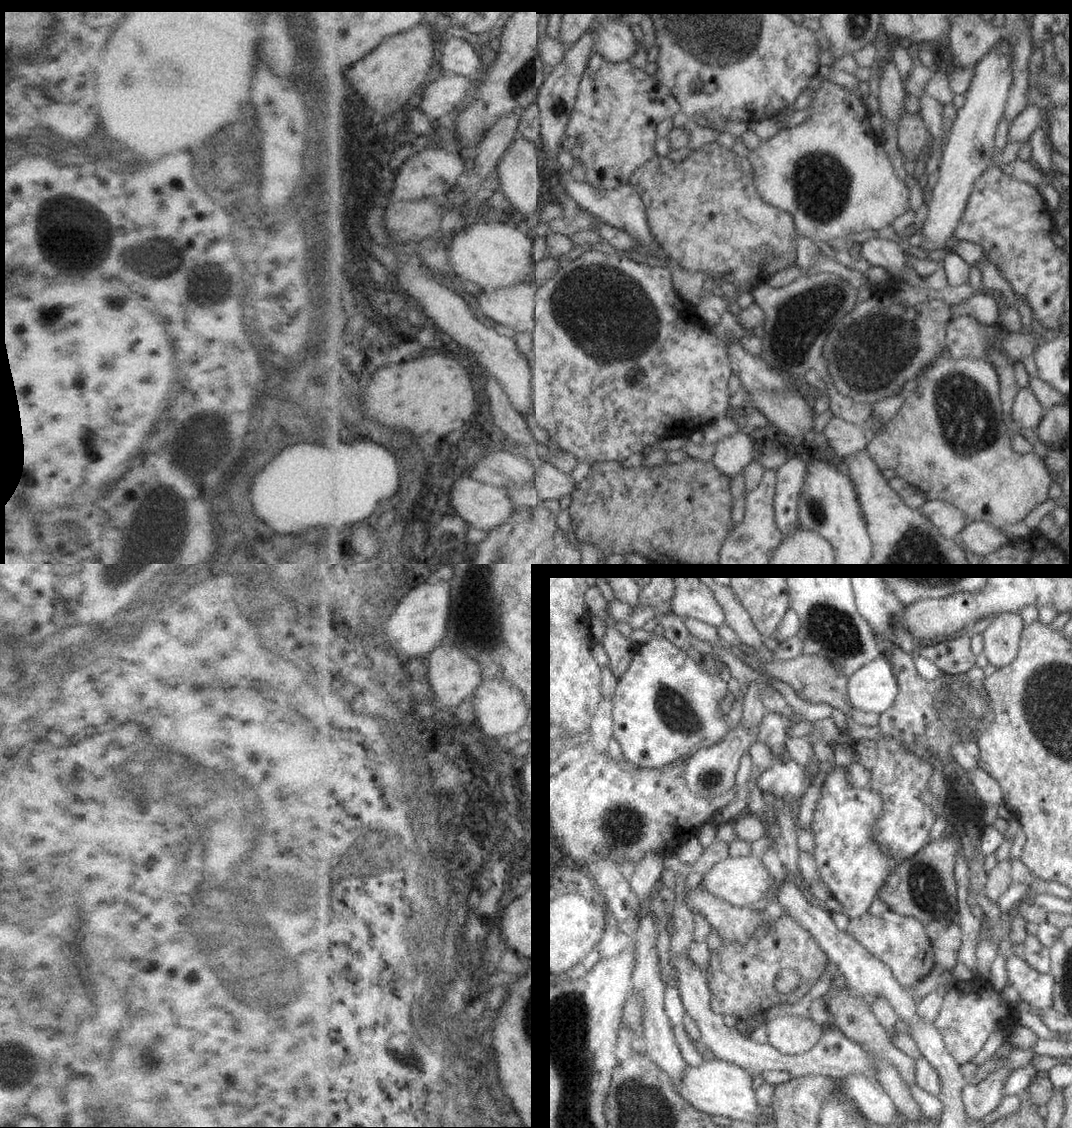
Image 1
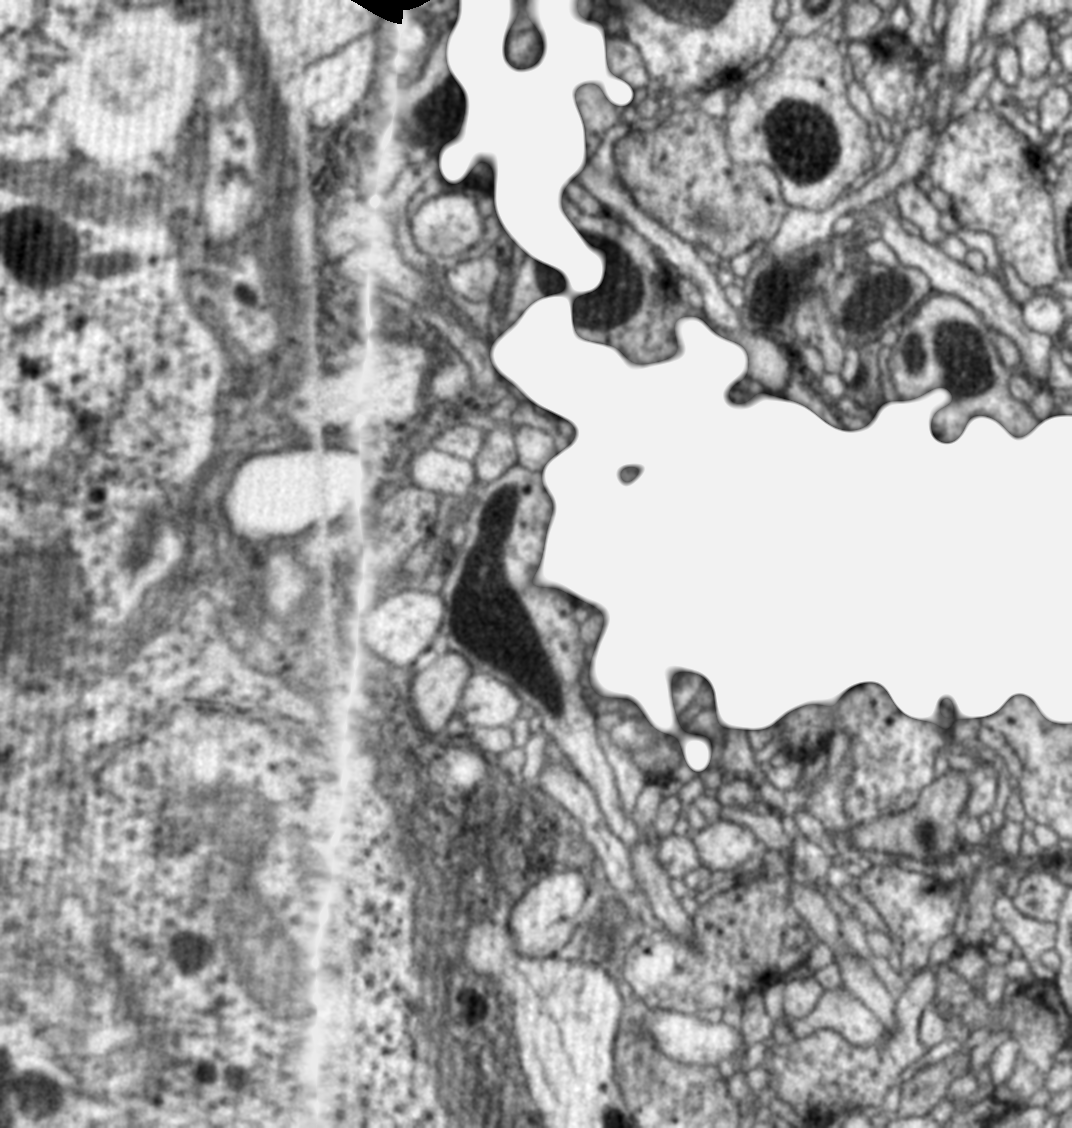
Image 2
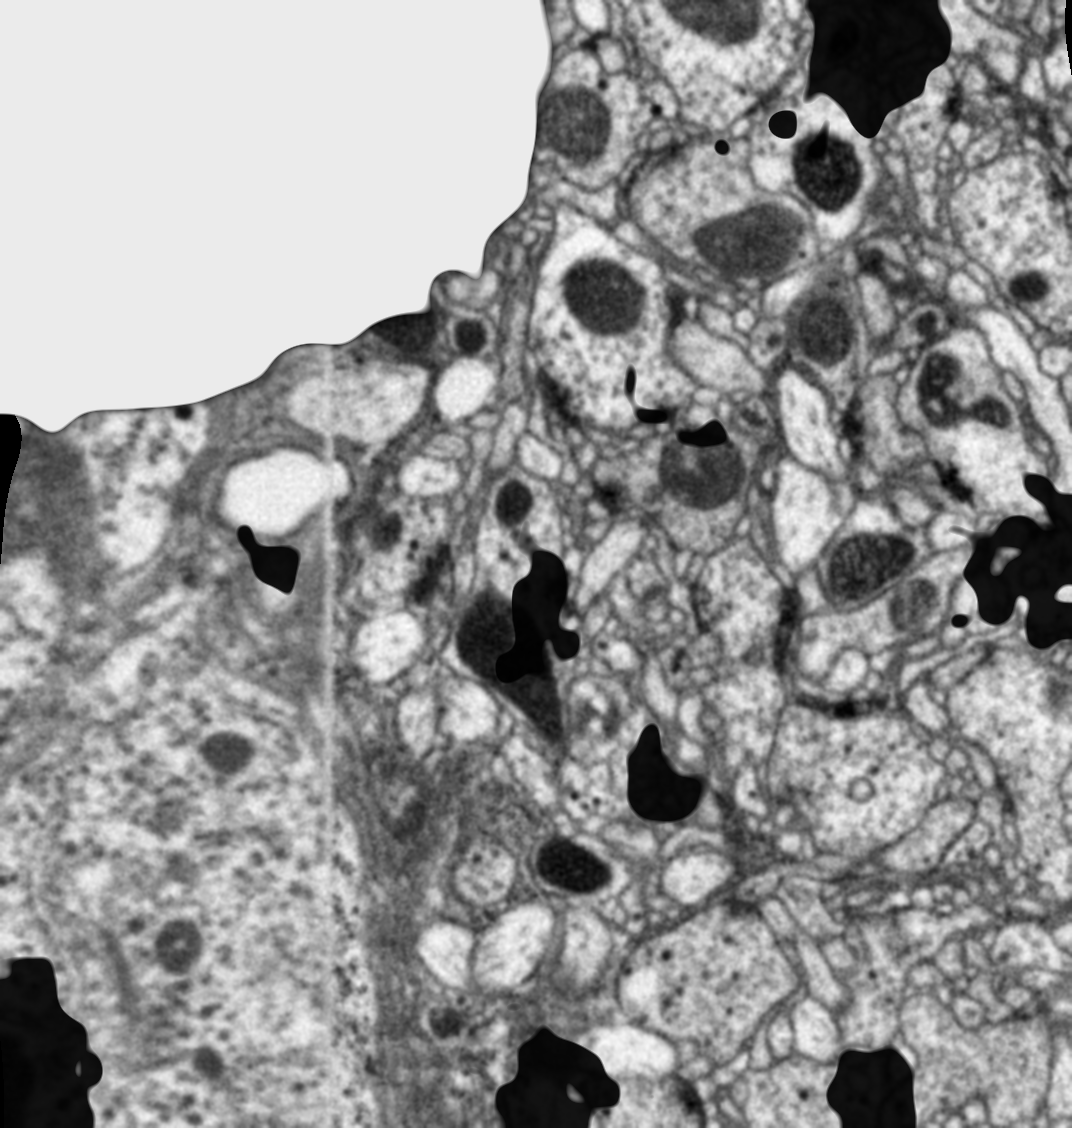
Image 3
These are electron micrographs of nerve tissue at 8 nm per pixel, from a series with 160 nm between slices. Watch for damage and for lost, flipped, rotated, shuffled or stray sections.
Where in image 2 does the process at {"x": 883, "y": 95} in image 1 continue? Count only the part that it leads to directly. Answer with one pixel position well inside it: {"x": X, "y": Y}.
{"x": 861, "y": 16}

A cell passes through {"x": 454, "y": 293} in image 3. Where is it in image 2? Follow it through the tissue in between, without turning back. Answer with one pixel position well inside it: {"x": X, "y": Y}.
{"x": 477, "y": 280}

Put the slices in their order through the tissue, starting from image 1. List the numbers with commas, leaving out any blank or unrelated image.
1, 2, 3

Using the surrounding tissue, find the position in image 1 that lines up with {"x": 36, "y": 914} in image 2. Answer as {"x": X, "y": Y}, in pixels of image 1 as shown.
{"x": 16, "y": 889}

